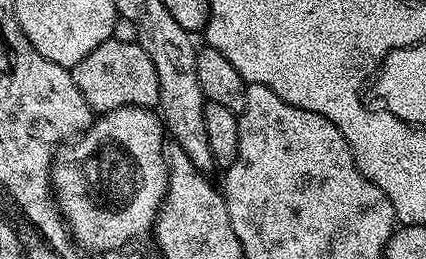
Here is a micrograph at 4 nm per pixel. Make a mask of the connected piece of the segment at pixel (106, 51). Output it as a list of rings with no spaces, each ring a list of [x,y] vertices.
[[[112,36],[92,48],[84,60],[73,66],[72,73],[76,88],[80,88],[80,96],[84,96],[91,111],[105,112],[125,106],[157,107],[160,80],[156,80],[156,68],[152,68],[148,52],[144,52],[137,42],[121,42]]]

